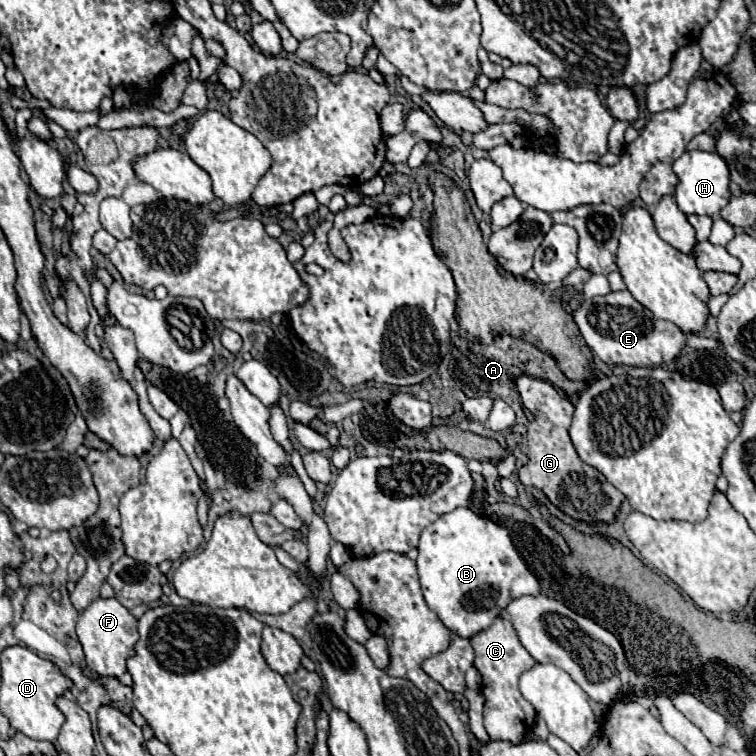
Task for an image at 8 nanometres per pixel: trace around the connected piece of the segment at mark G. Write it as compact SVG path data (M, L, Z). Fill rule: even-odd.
M521 375L517 379L517 391L523 399L525 409L529 409L535 419L527 429L527 445L529 445L529 463L519 469L519 479L523 485L533 485L541 489L547 499L561 509L565 515L593 523L613 523L615 515L625 501L625 495L615 489L603 473L595 467L587 465L575 451L569 439L569 425L573 417L573 405L567 397L559 395L549 381Z

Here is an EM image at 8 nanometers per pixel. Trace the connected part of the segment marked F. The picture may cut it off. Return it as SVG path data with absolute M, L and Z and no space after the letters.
M113 597L113 599L95 599L77 621L77 637L85 651L87 667L99 677L121 677L125 669L125 661L135 655L135 643L139 641L137 619Z

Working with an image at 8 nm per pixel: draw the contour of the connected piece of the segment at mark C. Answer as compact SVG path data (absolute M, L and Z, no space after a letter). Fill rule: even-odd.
M505 617L495 619L495 623L489 629L477 633L471 639L471 645L475 649L475 667L483 677L481 693L485 697L485 709L483 709L485 729L493 741L511 741L513 745L517 745L523 741L525 733L533 727L535 721L535 709L521 695L517 683L521 673L525 673L527 669L531 669L531 665L535 665L535 659L521 645L511 621Z

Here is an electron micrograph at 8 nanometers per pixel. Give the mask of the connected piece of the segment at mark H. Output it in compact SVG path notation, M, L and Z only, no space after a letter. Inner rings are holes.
M685 151L675 163L673 163L673 171L679 179L677 187L675 187L675 201L677 207L685 213L697 213L697 215L717 215L727 203L729 203L729 169L727 163L723 161L723 157L719 157L717 153L707 153L707 151Z

